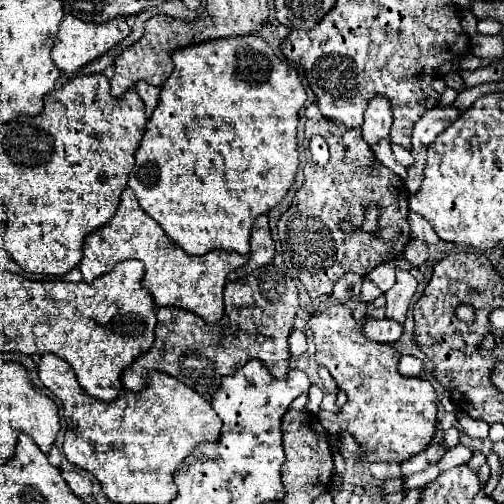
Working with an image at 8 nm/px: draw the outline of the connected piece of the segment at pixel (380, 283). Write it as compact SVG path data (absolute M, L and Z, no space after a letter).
M395 258L381 262L377 268L373 268L367 276L367 280L371 280L377 288L381 288L383 292L387 292L393 284L395 284Z

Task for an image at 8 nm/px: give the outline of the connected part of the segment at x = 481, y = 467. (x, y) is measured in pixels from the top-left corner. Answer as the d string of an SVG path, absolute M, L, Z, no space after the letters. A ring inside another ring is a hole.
M473 452L473 458L469 460L469 466L473 466L473 468L477 468L479 470L479 474L481 474L481 482L485 482L485 470L489 468L489 464L487 464L487 456L483 454L483 452Z

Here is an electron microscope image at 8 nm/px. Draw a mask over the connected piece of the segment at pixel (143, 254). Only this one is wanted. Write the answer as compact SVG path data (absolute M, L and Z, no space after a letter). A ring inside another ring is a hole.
M131 188L121 194L121 204L113 218L91 232L83 244L83 260L79 270L83 282L93 282L97 276L107 274L117 262L137 258L145 264L143 288L153 296L157 306L177 306L201 316L207 322L217 322L223 316L223 286L231 270L241 268L249 256L229 250L211 250L203 256L191 256L169 240L163 228L139 206Z

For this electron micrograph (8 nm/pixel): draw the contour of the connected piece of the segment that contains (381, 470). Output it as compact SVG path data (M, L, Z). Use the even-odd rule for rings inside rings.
M373 462L371 474L375 478L403 478L401 462Z

